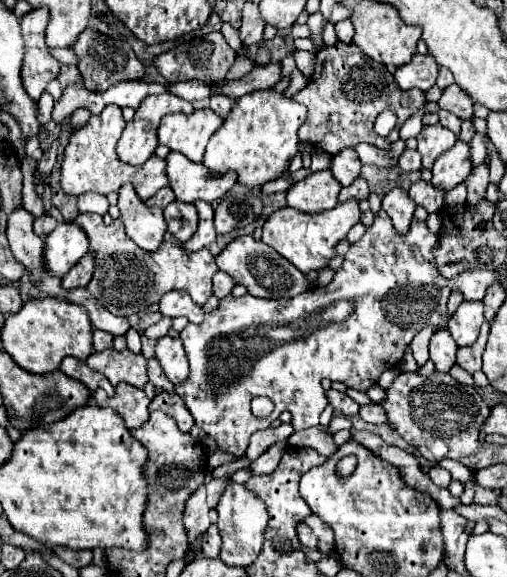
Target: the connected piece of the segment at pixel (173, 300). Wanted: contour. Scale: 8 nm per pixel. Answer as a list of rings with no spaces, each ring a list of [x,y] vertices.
[[[178,290],[162,296],[160,312],[162,312],[162,316],[168,316],[168,318],[186,316],[194,324],[200,324],[204,320],[204,310],[188,294],[178,292]]]

